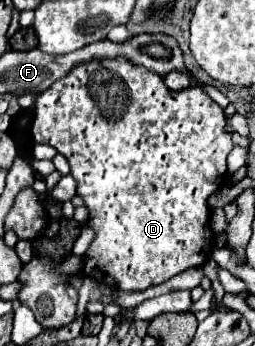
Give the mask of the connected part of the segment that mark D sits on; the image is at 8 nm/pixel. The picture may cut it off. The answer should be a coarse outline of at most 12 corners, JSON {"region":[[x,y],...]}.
{"region":[[78,63],[28,113],[96,237],[84,273],[212,257],[232,145],[202,85]]}

